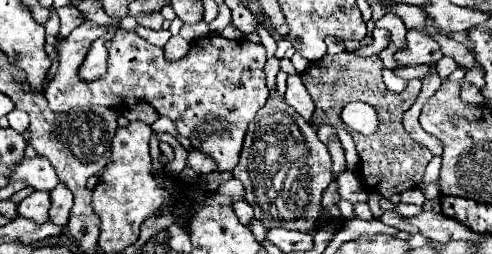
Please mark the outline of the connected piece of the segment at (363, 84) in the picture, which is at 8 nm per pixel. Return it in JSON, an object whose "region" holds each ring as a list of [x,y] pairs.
{"region":[[[341,51],[337,55],[325,55],[323,59],[313,61],[305,69],[301,79],[315,103],[315,111],[313,111],[315,127],[321,127],[321,125],[345,127],[345,123],[341,121],[341,109],[351,101],[363,101],[363,103],[369,103],[371,107],[375,107],[377,117],[379,117],[377,133],[373,133],[371,137],[365,137],[351,129],[349,129],[349,133],[351,133],[357,153],[359,153],[357,171],[361,175],[363,187],[367,191],[379,193],[389,199],[393,195],[399,195],[407,189],[417,187],[423,181],[425,167],[433,155],[427,147],[423,147],[419,143],[415,147],[415,141],[405,133],[403,123],[401,123],[403,113],[415,103],[415,99],[421,91],[421,81],[413,79],[405,91],[393,93],[385,87],[381,73],[383,73],[383,61],[377,53],[371,57],[359,57],[355,53]]]}

